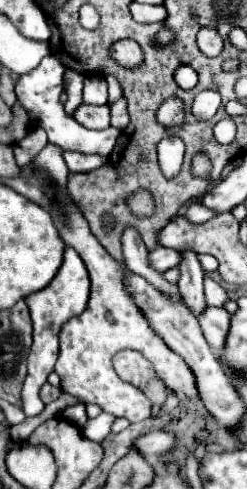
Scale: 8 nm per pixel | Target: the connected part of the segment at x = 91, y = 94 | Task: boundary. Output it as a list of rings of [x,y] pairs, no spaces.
[[[87,76],[83,86],[83,102],[101,106],[107,104],[107,82],[101,76]]]

